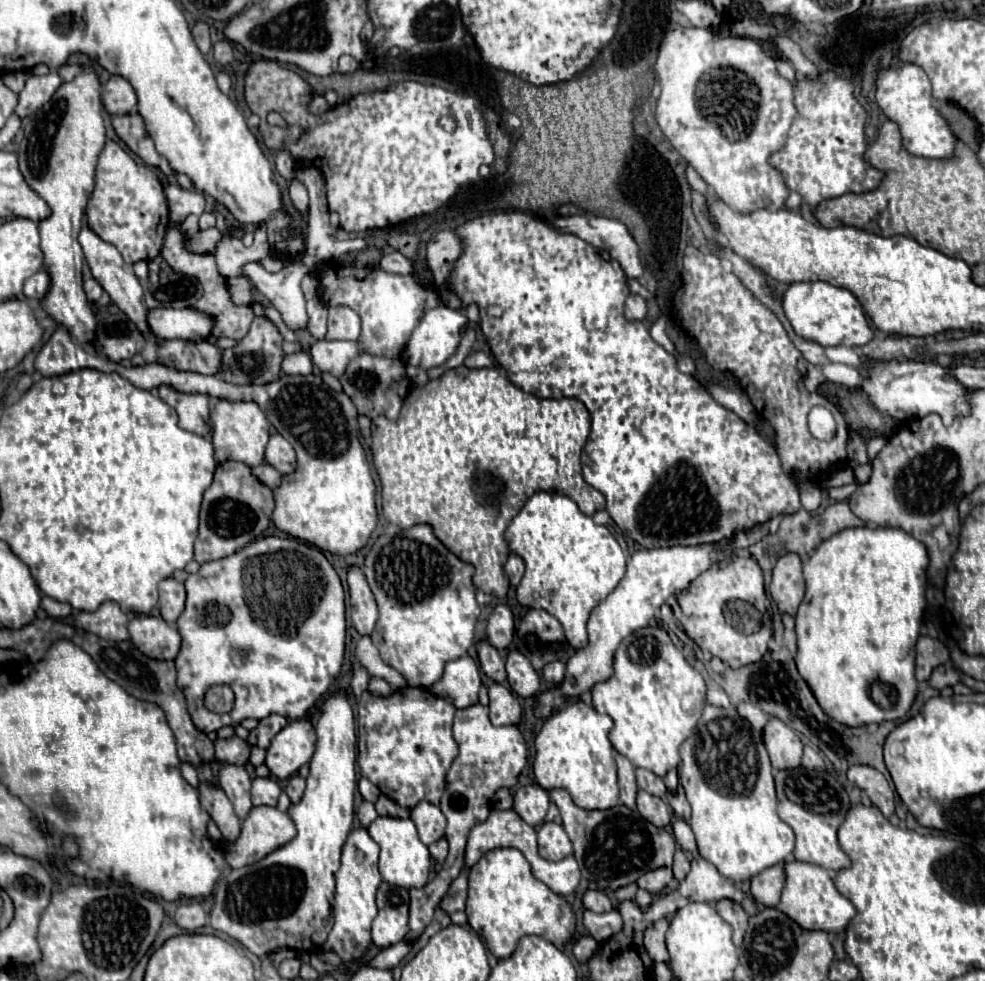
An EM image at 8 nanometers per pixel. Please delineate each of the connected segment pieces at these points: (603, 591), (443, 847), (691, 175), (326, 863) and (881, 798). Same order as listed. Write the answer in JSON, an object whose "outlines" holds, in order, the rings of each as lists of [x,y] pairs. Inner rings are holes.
{"outlines":[[[[537,492],[535,496],[531,496],[531,500],[527,500],[527,504],[511,520],[507,528],[507,540],[511,552],[519,554],[525,560],[525,576],[517,586],[519,604],[527,608],[543,608],[551,612],[551,616],[555,616],[561,622],[567,642],[575,650],[585,648],[587,646],[585,622],[591,610],[601,600],[605,600],[607,594],[613,592],[615,586],[625,576],[628,557],[619,542],[605,526],[599,526],[591,520],[591,516],[585,516],[571,498],[563,494],[551,494],[551,492]]],[[[437,840],[435,844],[431,844],[429,846],[429,852],[431,852],[431,856],[439,862],[439,864],[443,864],[445,862],[445,858],[447,858],[447,840]]],[[[687,166],[685,172],[687,172],[687,180],[689,180],[691,188],[697,190],[697,192],[701,192],[701,194],[705,194],[705,192],[707,192],[707,184],[701,180],[701,176],[699,176],[691,166]]],[[[345,692],[329,696],[323,706],[323,714],[317,722],[317,748],[311,758],[311,772],[307,776],[305,796],[299,804],[291,804],[289,816],[297,826],[297,836],[265,856],[263,860],[231,870],[225,874],[213,892],[215,904],[209,914],[209,922],[215,930],[229,934],[231,938],[239,940],[245,948],[249,948],[259,958],[271,954],[275,948],[291,948],[291,950],[305,950],[305,948],[319,948],[323,940],[327,940],[332,929],[332,904],[334,899],[334,874],[341,864],[341,850],[347,842],[353,824],[353,800],[357,789],[355,764],[357,759],[357,735],[353,710],[347,702]]],[[[851,766],[847,770],[847,780],[855,786],[859,786],[861,790],[867,792],[867,796],[871,798],[871,802],[883,812],[883,816],[891,816],[895,812],[895,798],[893,798],[893,790],[889,788],[889,782],[885,780],[885,776],[881,772],[877,772],[871,766]]]]}

